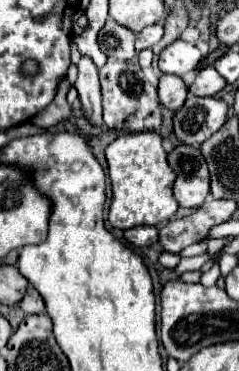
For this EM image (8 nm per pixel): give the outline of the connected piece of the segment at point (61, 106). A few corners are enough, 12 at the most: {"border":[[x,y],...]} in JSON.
{"border":[[63,79],[53,99],[31,123],[51,127],[73,115]]}

